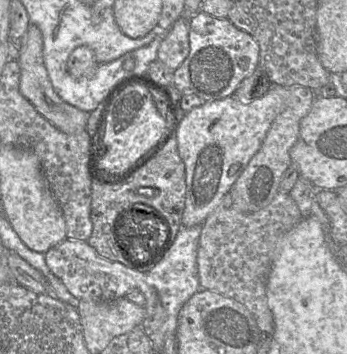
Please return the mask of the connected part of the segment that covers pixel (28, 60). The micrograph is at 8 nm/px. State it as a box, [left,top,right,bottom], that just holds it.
[17,23,90,134]

